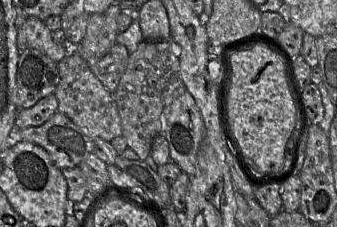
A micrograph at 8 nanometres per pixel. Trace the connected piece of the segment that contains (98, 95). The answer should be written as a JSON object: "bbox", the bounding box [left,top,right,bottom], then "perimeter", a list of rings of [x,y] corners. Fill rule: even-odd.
{"bbox":[54,51,122,141],"perimeter":[[[70,51],[57,63],[59,83],[54,95],[58,100],[58,112],[69,117],[91,139],[112,141],[122,136],[121,118],[113,93],[105,88],[91,71],[87,62],[76,52]]]}

